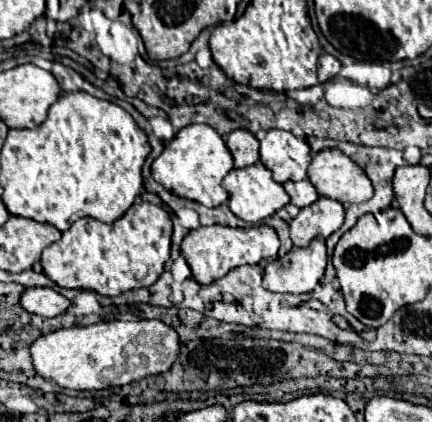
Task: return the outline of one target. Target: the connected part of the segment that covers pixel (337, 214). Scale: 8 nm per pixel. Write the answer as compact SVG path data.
M319 197L315 203L303 207L289 223L291 241L297 247L307 247L315 237L327 239L343 225L343 205L329 197Z

